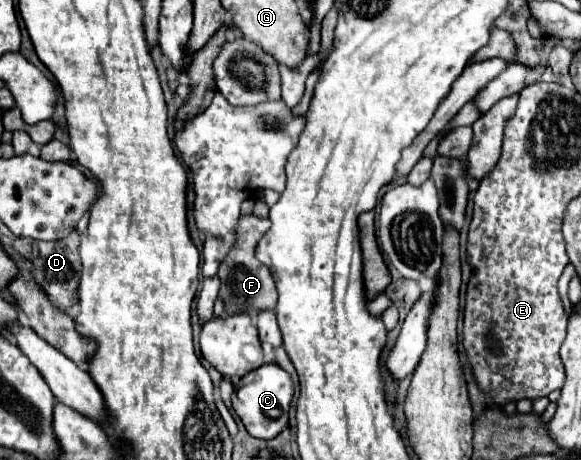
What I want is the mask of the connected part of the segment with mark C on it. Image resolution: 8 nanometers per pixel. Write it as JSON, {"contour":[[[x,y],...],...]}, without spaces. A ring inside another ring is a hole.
{"contour":[[[264,364],[262,368],[246,374],[236,384],[236,392],[232,396],[232,406],[240,420],[244,422],[246,430],[254,438],[270,440],[278,436],[288,426],[288,410],[294,396],[294,386],[290,374],[284,372],[278,364]]]}

